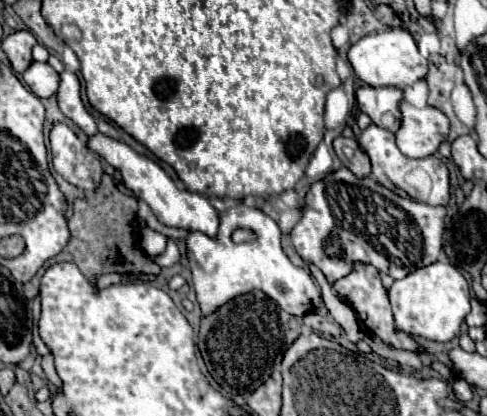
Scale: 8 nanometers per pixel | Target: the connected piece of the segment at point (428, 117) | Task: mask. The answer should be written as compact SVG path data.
M405 99L399 103L401 127L395 133L397 147L403 155L419 159L433 155L449 135L449 119L435 107L417 109Z

